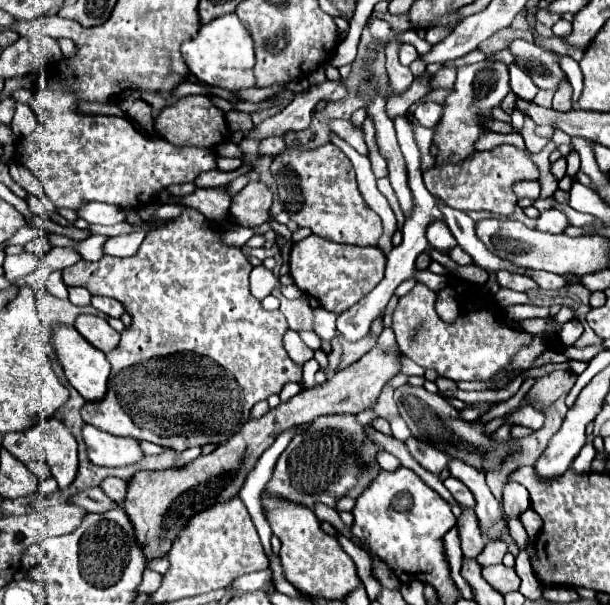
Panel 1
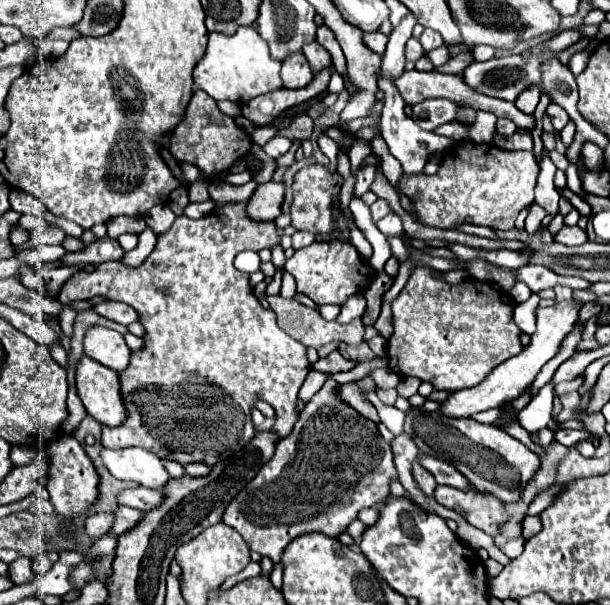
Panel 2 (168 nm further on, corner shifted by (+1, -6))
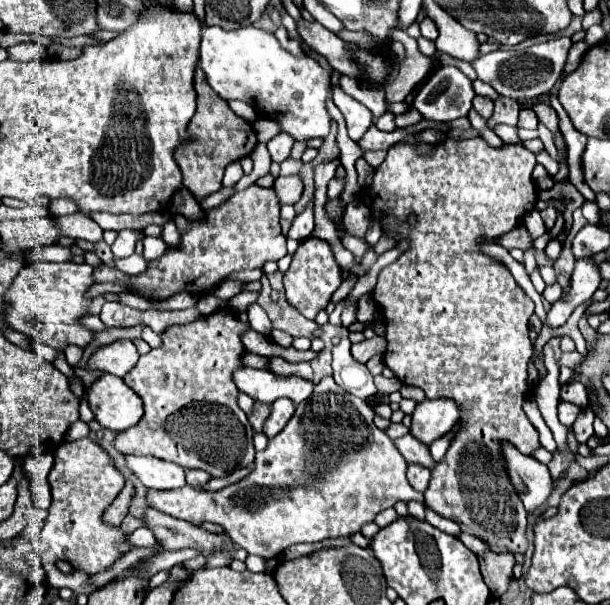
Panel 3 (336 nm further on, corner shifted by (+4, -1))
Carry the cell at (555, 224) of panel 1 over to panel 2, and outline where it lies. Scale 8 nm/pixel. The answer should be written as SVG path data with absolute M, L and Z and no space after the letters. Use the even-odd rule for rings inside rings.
M563 226L557 234L555 234L555 242L567 244L567 246L577 246L587 242L587 234L579 228L579 226Z

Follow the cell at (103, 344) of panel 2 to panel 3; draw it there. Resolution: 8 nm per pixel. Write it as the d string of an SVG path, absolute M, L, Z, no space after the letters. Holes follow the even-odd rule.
M124 339L98 349L92 355L88 369L102 369L116 377L124 377L138 363L138 359L140 359L140 353L136 351L134 343Z

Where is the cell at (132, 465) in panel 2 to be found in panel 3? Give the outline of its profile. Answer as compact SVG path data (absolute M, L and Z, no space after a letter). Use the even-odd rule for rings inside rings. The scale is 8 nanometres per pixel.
M128 455L126 459L128 459L128 467L132 469L132 473L148 489L166 491L166 489L178 489L186 485L184 469L174 463L166 463L156 457L134 457L134 455Z

